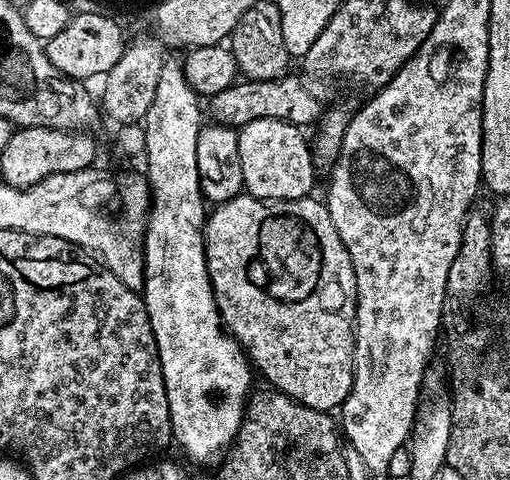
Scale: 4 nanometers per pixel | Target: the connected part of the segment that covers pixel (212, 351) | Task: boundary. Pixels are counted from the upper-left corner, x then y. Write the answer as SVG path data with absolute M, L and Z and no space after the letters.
M166 61L163 72L160 73L160 81L157 82L156 97L153 98L144 120L144 174L149 180L152 206L145 225L145 283L140 294L142 302L146 304L146 312L150 318L164 373L164 389L168 397L173 442L179 443L186 450L188 458L195 459L198 463L206 463L209 459L217 460L233 444L238 430L242 428L248 400L252 395L252 363L238 340L223 327L214 300L214 290L210 284L206 264L208 207L200 189L200 169L196 169L196 145L204 126L204 107L198 103L201 103L200 97L192 89L192 85L188 85L183 64Z

